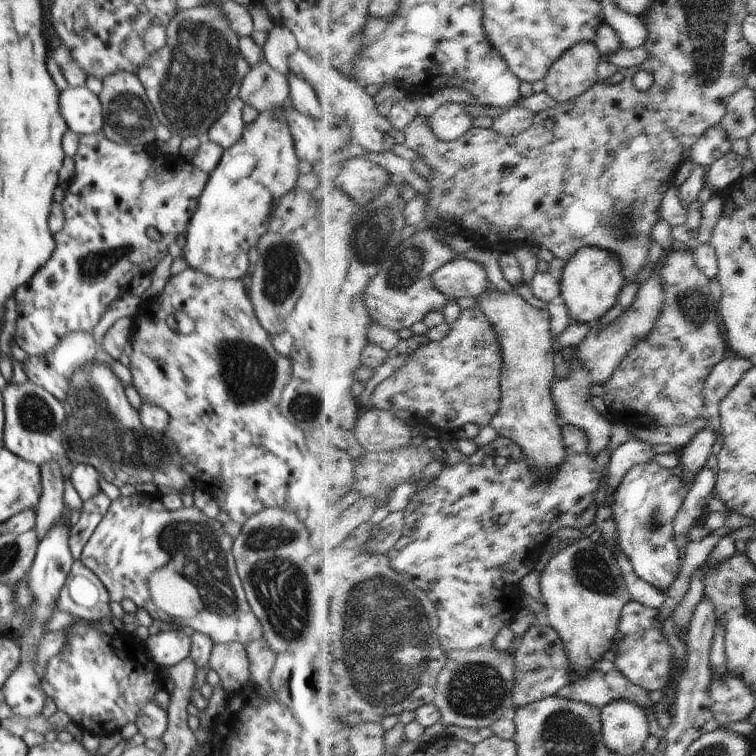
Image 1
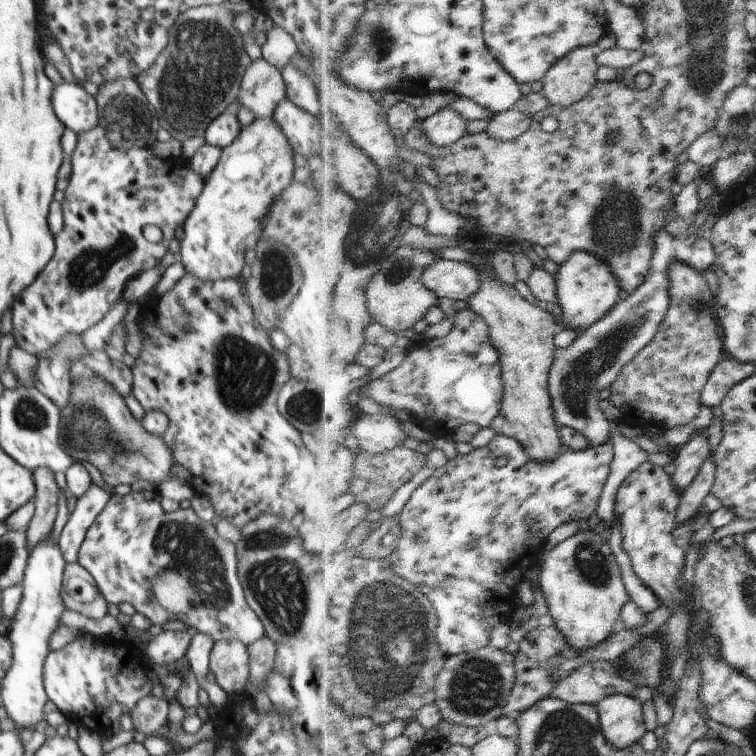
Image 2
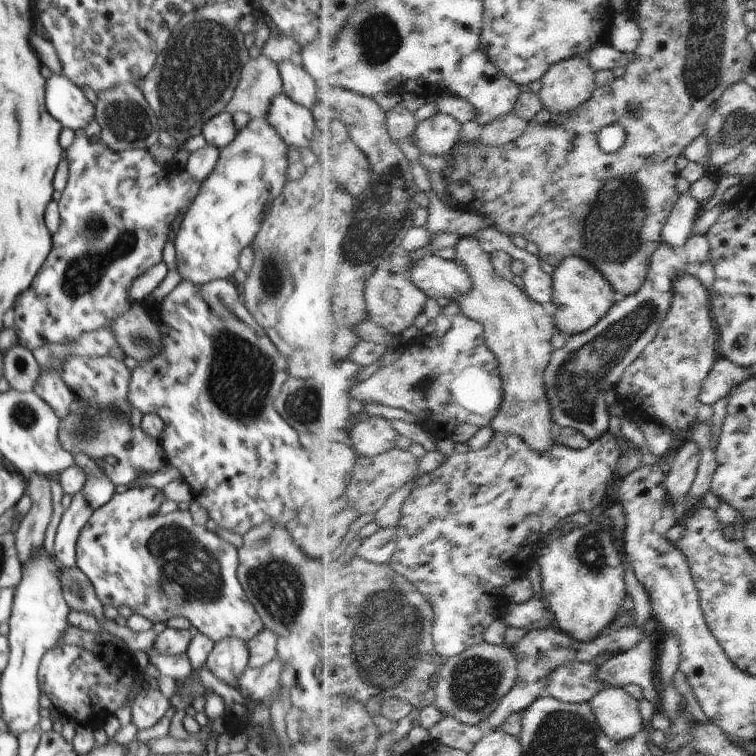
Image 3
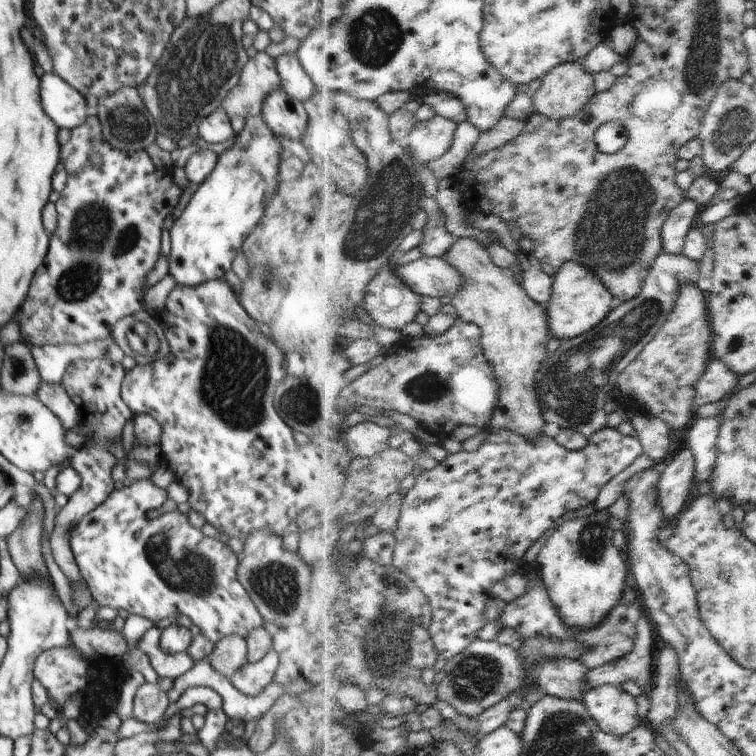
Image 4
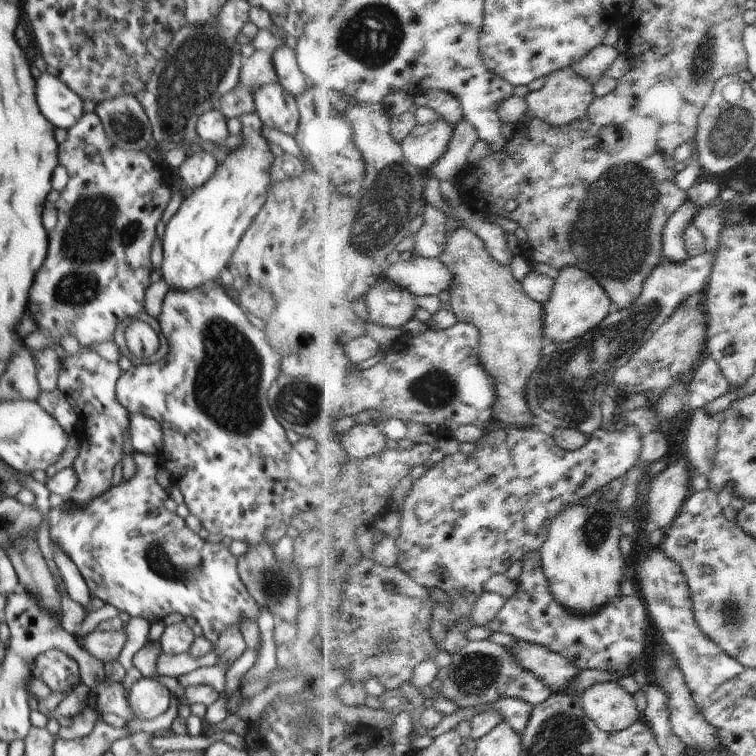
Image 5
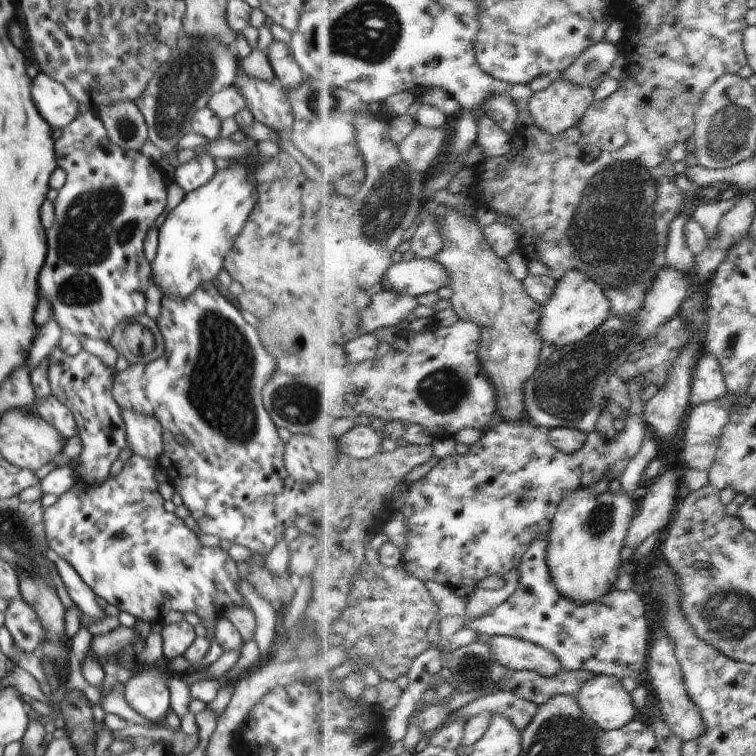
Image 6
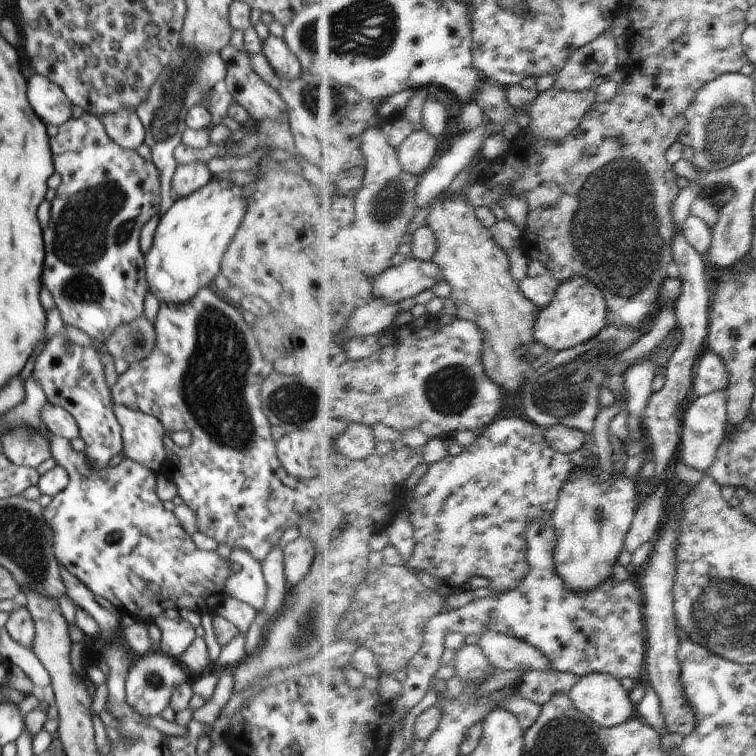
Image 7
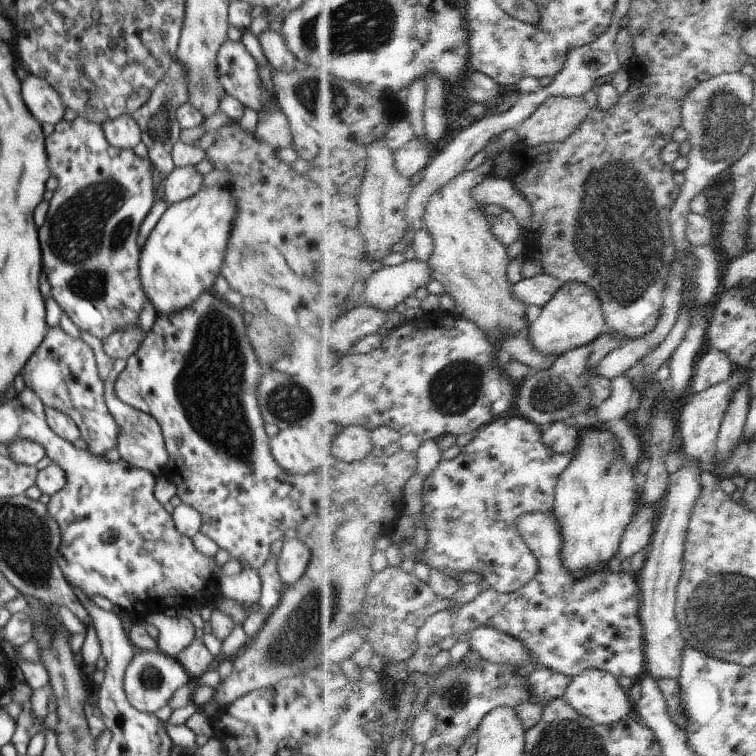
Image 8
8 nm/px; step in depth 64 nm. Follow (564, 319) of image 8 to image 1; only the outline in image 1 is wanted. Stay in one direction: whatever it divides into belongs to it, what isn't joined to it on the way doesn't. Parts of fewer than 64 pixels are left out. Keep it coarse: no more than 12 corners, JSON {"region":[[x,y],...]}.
{"region":[[583,248],[560,280],[574,322],[602,320],[628,284],[614,252]]}

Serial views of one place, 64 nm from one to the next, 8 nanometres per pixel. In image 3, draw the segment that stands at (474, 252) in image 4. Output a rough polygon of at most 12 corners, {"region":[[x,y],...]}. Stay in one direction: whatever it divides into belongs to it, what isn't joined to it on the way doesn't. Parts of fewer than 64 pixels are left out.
{"region":[[464,237],[475,281],[455,302],[484,324],[505,398],[491,427],[548,453],[545,375],[560,330],[546,305]]}

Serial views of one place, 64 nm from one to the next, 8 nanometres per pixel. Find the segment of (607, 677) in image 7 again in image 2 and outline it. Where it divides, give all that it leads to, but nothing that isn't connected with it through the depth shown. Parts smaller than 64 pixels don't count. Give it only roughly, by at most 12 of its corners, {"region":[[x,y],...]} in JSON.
{"region":[[615,694],[597,705],[604,734],[618,750],[649,728],[645,704]]}

